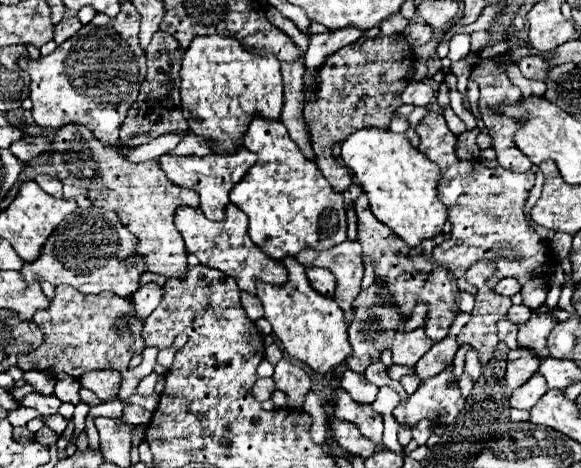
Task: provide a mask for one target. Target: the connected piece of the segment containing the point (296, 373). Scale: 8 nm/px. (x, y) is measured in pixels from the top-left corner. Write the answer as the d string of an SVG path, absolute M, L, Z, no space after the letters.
M282 358L276 364L276 370L274 370L272 378L276 382L276 388L282 390L288 396L288 406L302 410L304 398L312 388L310 376L300 366L296 366L290 360Z

